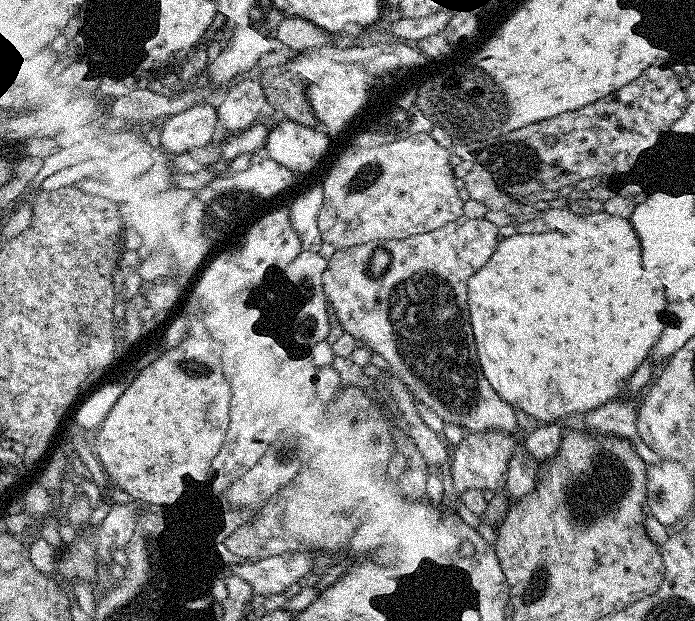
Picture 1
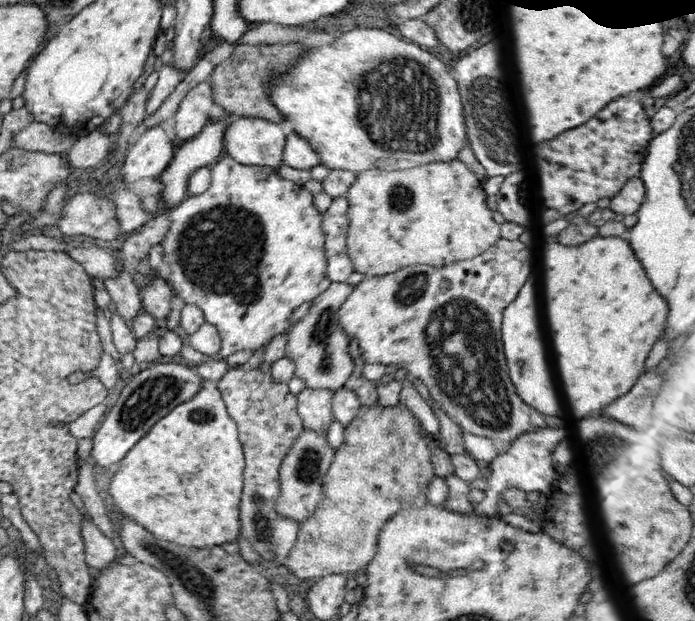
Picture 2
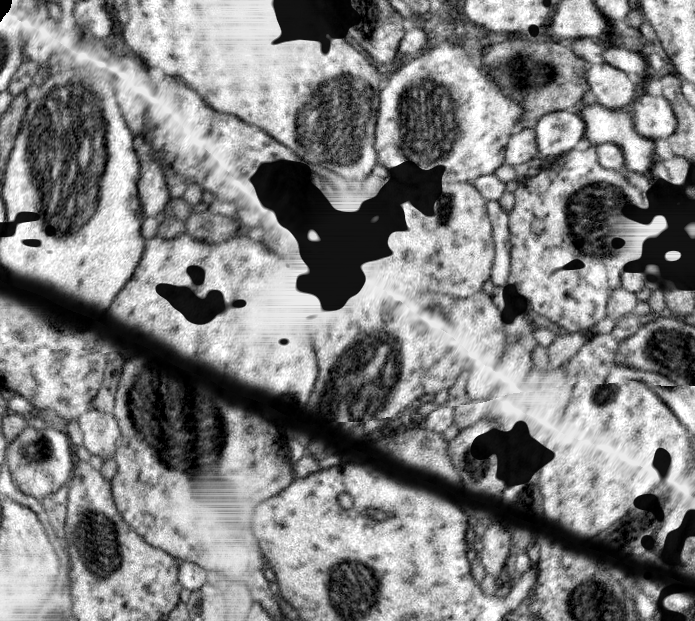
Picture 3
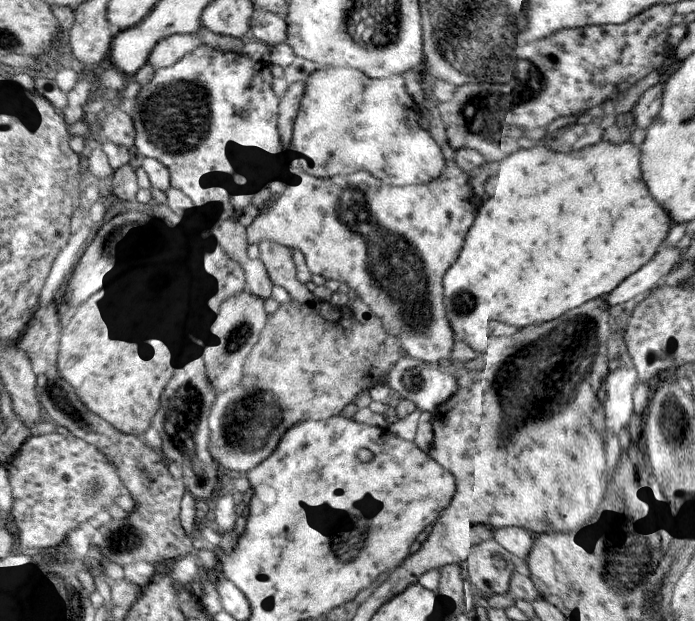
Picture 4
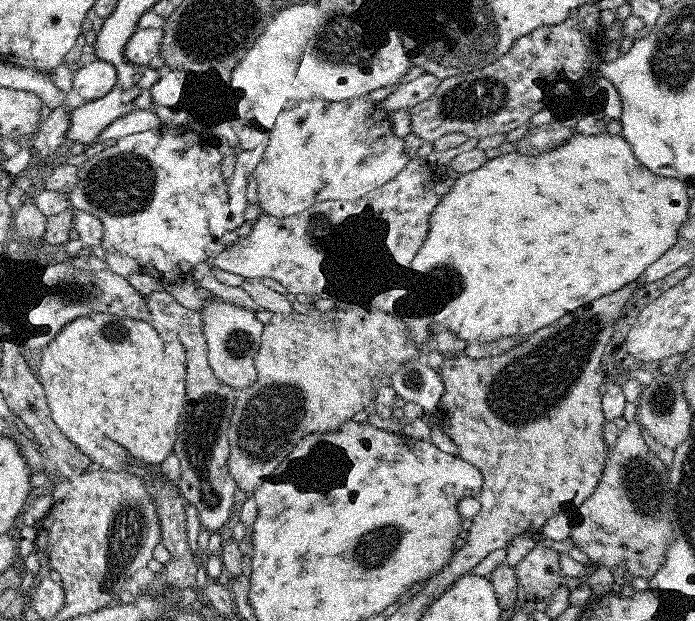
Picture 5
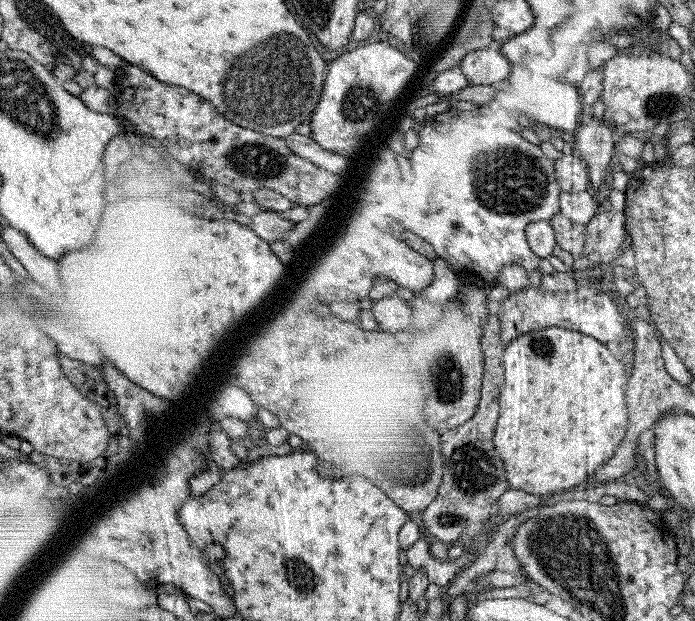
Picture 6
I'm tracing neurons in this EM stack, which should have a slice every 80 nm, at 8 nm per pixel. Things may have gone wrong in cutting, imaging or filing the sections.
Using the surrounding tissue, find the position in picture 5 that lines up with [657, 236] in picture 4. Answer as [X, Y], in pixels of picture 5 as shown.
[677, 219]

